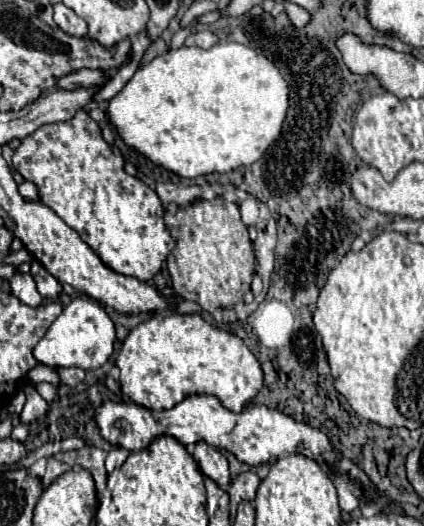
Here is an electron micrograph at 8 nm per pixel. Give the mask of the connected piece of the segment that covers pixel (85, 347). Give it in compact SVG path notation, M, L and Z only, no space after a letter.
M85 297L73 299L63 313L51 323L45 337L33 349L33 357L51 369L57 367L79 367L79 369L99 369L113 353L115 325L97 301Z

